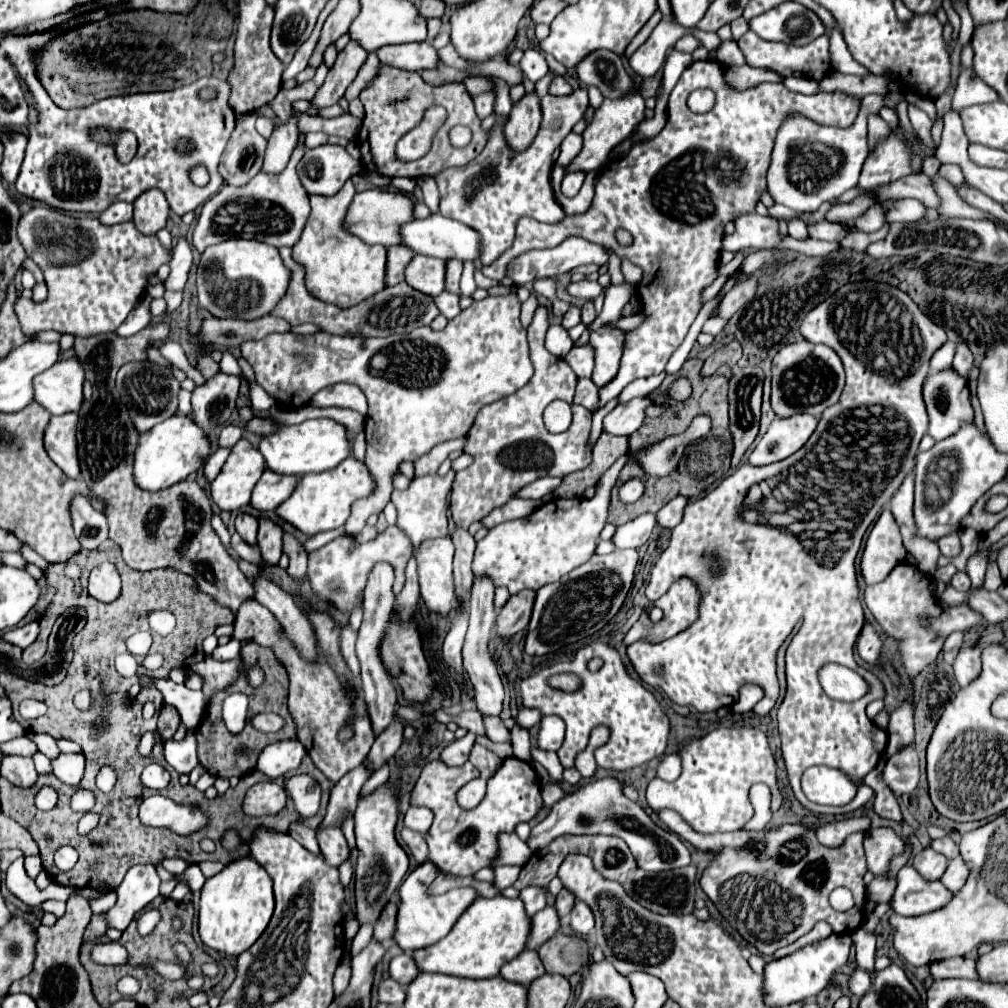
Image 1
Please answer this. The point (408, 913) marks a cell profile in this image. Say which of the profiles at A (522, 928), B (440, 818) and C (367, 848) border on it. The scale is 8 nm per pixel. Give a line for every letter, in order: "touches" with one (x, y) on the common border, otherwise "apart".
A: touches (449, 930)
B: touches (435, 865)
C: touches (400, 885)

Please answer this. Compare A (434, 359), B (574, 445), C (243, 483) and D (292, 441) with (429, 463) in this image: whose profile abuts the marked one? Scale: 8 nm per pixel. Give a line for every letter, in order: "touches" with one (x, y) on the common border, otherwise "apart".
A: touches (436, 445)
B: touches (465, 443)
C: apart
D: apart

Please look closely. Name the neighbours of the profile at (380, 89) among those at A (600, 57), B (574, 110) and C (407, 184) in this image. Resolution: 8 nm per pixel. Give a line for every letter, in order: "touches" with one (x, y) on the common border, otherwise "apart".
A: apart
B: touches (467, 162)
C: touches (403, 176)

